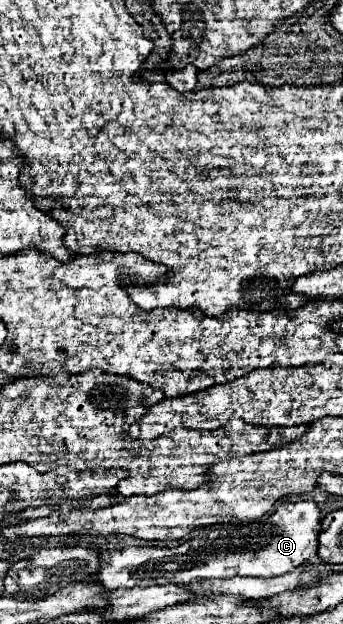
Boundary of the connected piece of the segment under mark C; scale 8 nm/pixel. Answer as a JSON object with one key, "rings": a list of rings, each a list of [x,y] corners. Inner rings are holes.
{"rings":[[[284,501],[278,505],[278,509],[272,513],[272,515],[266,515],[264,519],[256,521],[256,523],[240,523],[240,525],[210,525],[210,527],[204,527],[200,535],[196,535],[194,539],[190,541],[184,541],[176,547],[126,547],[122,551],[100,551],[100,573],[96,573],[96,577],[90,577],[90,579],[96,579],[100,581],[108,591],[114,591],[114,589],[120,589],[120,587],[150,587],[150,585],[166,585],[166,583],[180,583],[180,585],[186,585],[190,581],[196,581],[196,579],[230,579],[230,577],[236,577],[236,575],[248,575],[248,577],[276,577],[276,575],[284,575],[284,573],[290,573],[292,569],[300,567],[304,561],[308,561],[312,555],[318,553],[318,533],[320,533],[320,521],[322,521],[322,513],[318,509],[318,505],[314,501]]]}

